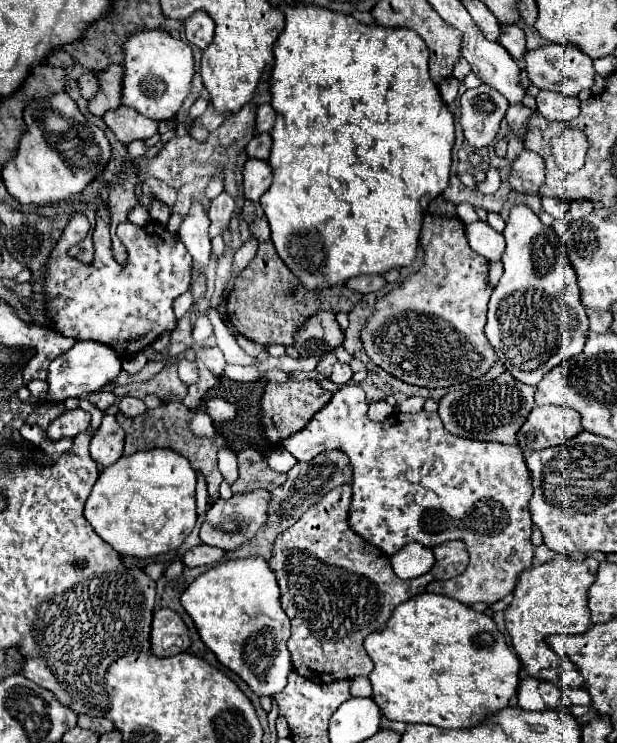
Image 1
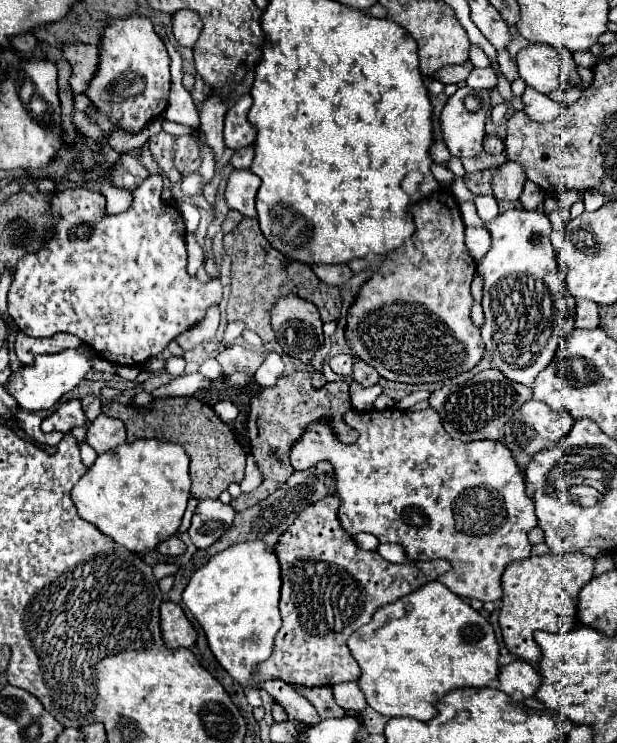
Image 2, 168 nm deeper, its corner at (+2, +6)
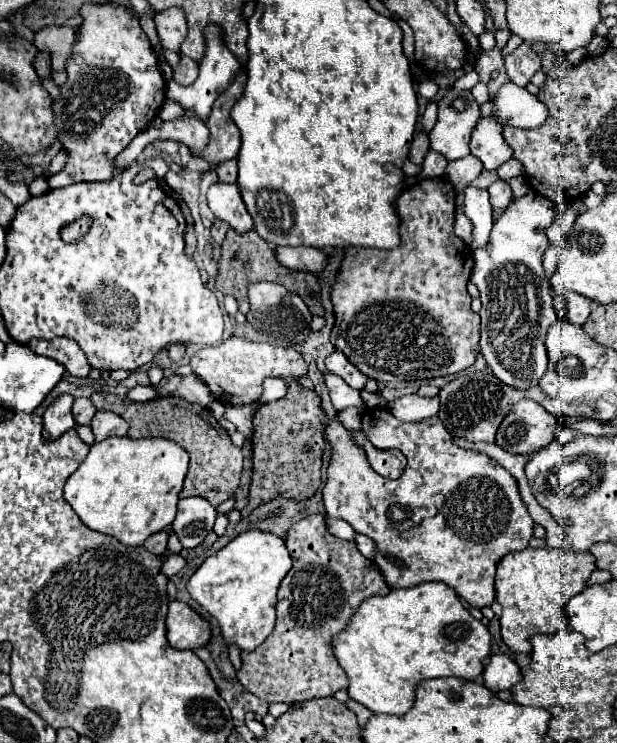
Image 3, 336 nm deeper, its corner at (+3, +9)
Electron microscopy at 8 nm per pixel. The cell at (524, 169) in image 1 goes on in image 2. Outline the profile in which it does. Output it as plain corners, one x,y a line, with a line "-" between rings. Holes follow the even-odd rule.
507,161
501,167
497,167
491,187
493,187
493,195
497,199
507,199
507,201
517,201
521,191
523,191
523,183
527,181
525,171
521,169
521,165

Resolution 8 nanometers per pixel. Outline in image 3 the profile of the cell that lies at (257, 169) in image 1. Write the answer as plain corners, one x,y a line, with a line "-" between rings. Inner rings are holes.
212,184
208,190
208,206
216,214
216,218
228,222
238,232
248,232
254,228
252,216
246,210
238,184

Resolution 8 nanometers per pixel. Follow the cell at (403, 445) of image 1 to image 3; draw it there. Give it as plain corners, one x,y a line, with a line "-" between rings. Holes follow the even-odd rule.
370,408
368,412
364,412
362,416
362,434
378,448
396,448
400,450
406,458
408,458
408,464
402,472
402,476
398,480
388,480
384,476
380,476
378,472
372,470
372,466
368,464
368,458
366,458
366,452
364,448
360,448
356,442
354,442
354,434
340,422
338,416
334,416
328,424
328,442
332,444
332,458
330,458
330,466
328,466
328,480
324,484
324,506
326,506
326,516
328,518
340,518
340,520
346,520
358,534
366,534
370,536
372,540
376,540
376,546
378,546
378,552
376,552
376,558
374,562
380,566
382,574
384,574
384,580
388,582
390,588
410,588
410,586
416,586
416,584
422,584
426,580
440,580
444,584
448,584
450,588
454,588
454,592
464,598
470,606
476,606
476,608
484,608
484,606
490,606
494,602
494,574
496,574
496,566
498,562
510,554
510,552
516,552
516,550
524,550
528,546
528,540
532,538
532,528
534,528
534,520
530,518
524,502
520,500
520,494
518,494
518,482
516,478
506,470
502,468
496,460
492,460
488,454
482,454
482,452
476,452
476,450
468,450
468,448
460,448
452,434
448,432
448,428
442,424
442,420
438,416
432,416
432,418
424,418
420,422
402,422
398,418
394,418
390,414
390,410
384,410
384,408

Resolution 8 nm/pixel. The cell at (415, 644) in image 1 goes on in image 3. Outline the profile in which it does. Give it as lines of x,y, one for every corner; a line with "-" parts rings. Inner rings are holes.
424,582
360,604
348,628
338,634
334,652
346,670
352,700
376,714
406,714
422,680
456,676
476,680
490,654
488,628
470,616
456,592
444,582

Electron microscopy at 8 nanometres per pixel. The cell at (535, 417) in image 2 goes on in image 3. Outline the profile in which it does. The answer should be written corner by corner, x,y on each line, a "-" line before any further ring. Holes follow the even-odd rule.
520,400
496,432
496,444
512,454
532,454
548,446
560,424
558,418
534,400

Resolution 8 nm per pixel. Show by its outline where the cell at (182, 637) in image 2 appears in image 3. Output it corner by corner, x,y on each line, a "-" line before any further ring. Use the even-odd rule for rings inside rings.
180,600
170,602
166,630
166,638
176,650
194,650
206,646
206,642
210,640
208,622

